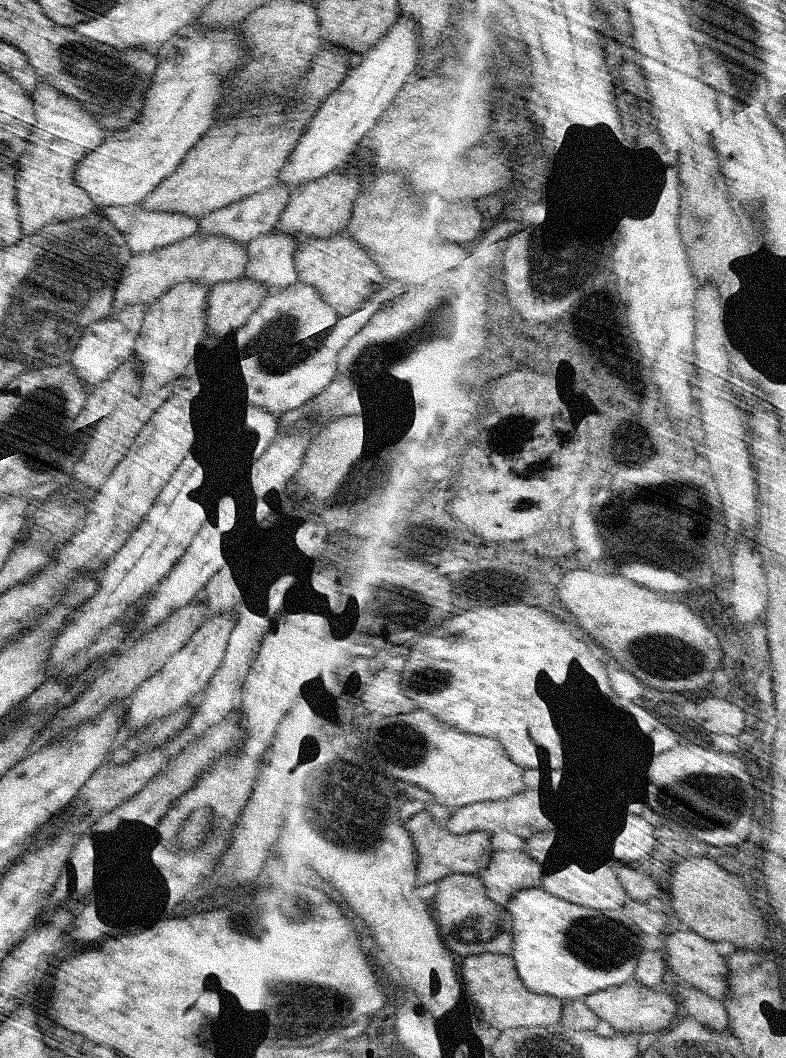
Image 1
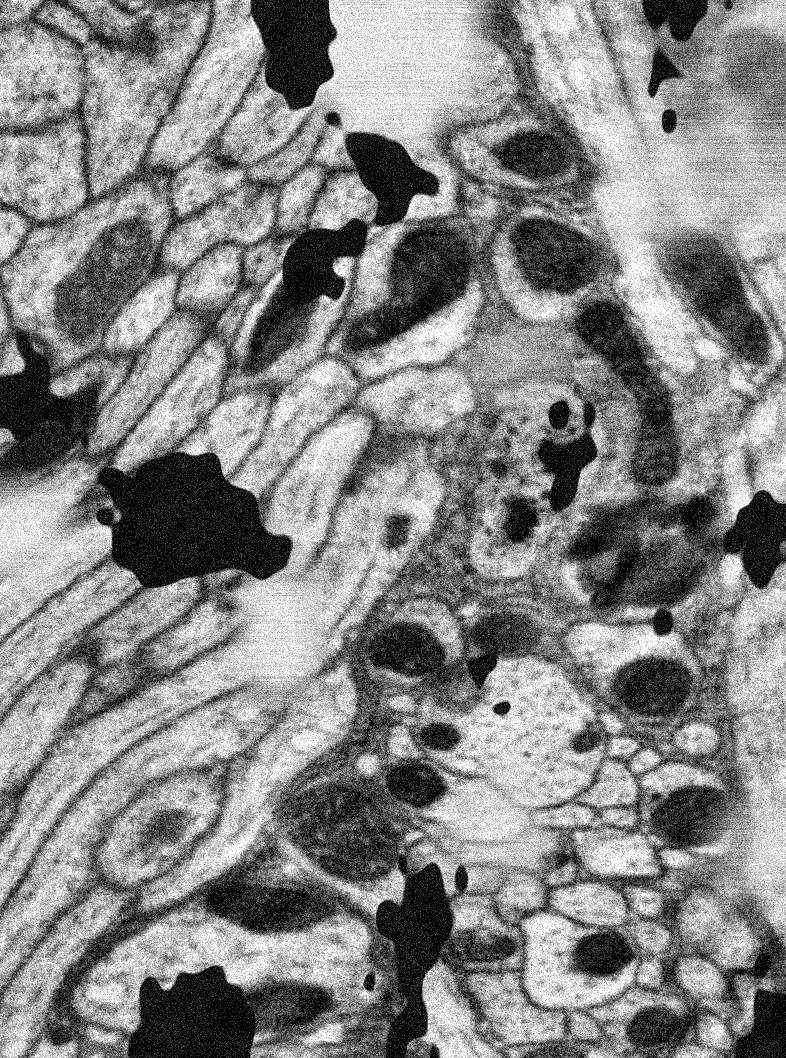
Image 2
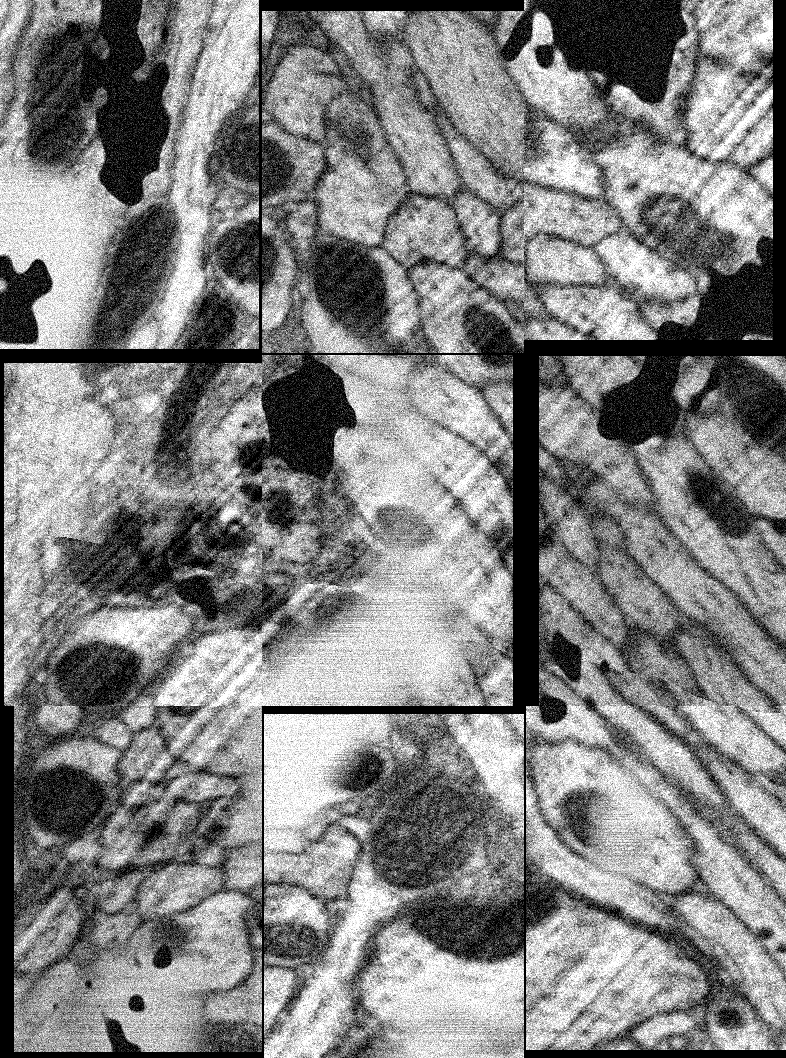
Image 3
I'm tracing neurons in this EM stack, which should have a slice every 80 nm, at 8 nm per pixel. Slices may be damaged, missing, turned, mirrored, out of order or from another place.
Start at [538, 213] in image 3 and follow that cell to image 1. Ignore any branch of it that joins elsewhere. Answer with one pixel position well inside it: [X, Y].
[208, 259]

